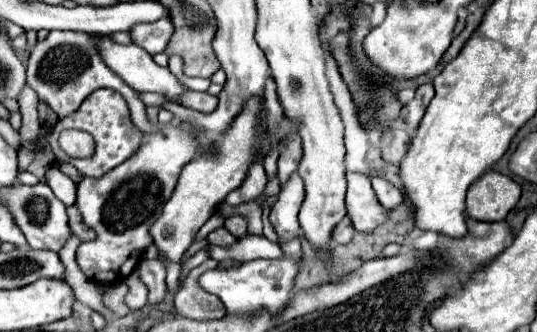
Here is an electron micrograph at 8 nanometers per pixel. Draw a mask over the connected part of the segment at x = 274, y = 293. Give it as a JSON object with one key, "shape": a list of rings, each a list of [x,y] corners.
{"shape":[[[291,240],[281,248],[285,256],[275,260],[249,260],[233,268],[207,270],[199,278],[199,286],[209,294],[217,294],[219,300],[225,304],[227,314],[253,314],[261,308],[267,308],[271,314],[279,314],[291,300],[291,286],[299,272],[301,244],[299,240]]]}

